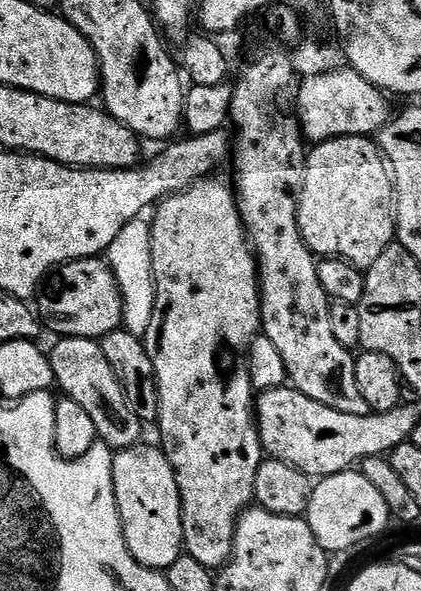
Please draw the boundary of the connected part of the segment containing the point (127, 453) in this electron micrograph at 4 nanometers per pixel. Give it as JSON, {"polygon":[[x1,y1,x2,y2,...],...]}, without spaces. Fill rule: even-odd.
{"polygon":[[140,442,132,448,121,448,115,452,113,490,129,554,133,554,141,566,165,570,185,555,181,498,169,458,162,447,155,445,154,448,147,443]]}

